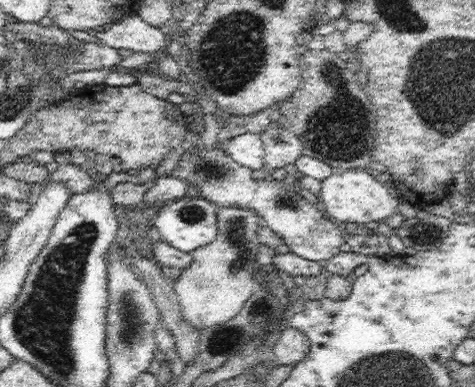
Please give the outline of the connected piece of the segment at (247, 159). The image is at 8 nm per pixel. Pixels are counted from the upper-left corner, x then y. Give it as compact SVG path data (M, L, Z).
M245 131L226 139L222 145L230 158L240 166L248 167L256 172L264 171L265 150L259 135Z

